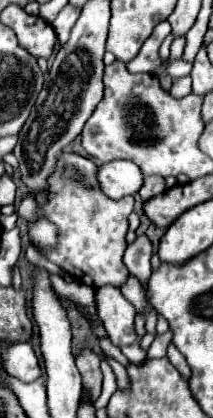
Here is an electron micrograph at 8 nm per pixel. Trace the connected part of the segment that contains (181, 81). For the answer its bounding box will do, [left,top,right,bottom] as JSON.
[170,76,192,98]

